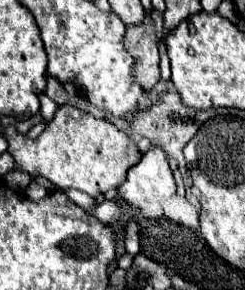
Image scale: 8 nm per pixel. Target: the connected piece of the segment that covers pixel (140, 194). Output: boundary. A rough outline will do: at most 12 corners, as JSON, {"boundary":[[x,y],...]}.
{"boundary":[[158,144],[130,166],[118,192],[150,218],[176,192]]}

